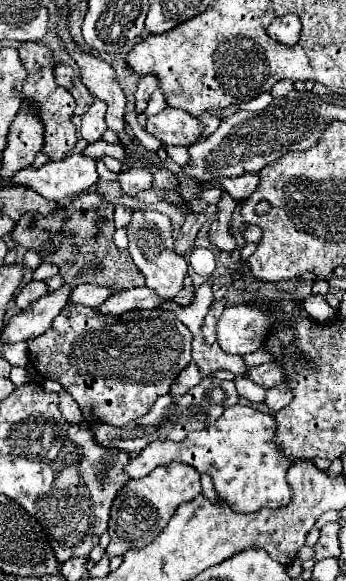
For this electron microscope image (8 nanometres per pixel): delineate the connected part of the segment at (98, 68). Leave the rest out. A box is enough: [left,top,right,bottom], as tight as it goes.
[59,16,135,150]

